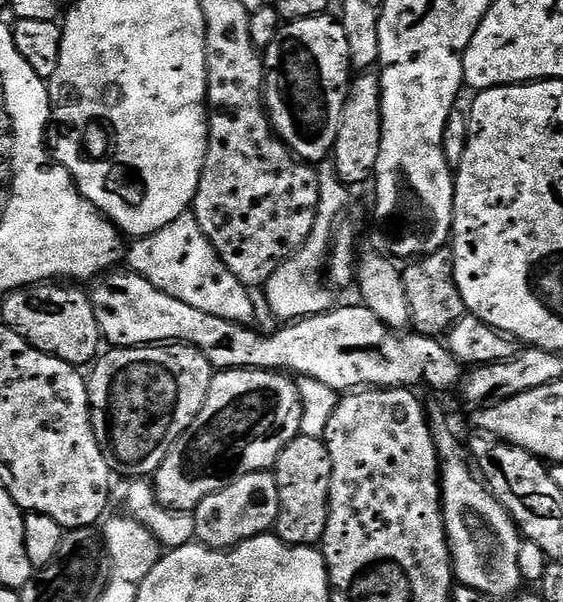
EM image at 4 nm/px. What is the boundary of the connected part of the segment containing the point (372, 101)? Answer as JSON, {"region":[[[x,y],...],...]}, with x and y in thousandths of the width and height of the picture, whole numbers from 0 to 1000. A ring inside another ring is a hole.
{"region":[[[643,118],[623,133],[622,150],[615,153],[611,171],[611,191],[604,198],[604,218],[597,224],[593,252],[590,256],[591,272],[599,274],[600,287],[607,301],[618,311],[643,307],[655,302],[668,284],[668,271],[675,264],[675,231],[679,229],[679,130],[670,120]]]}

